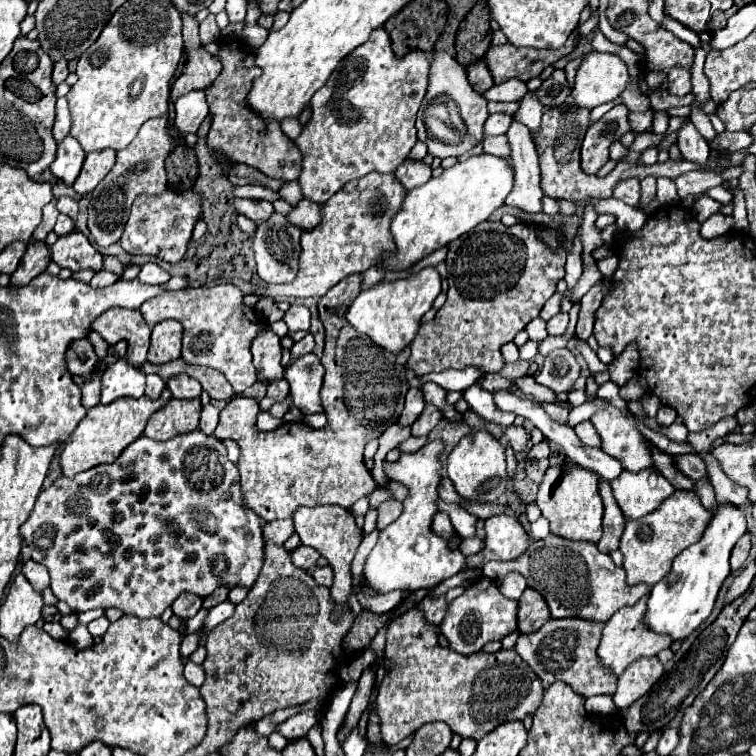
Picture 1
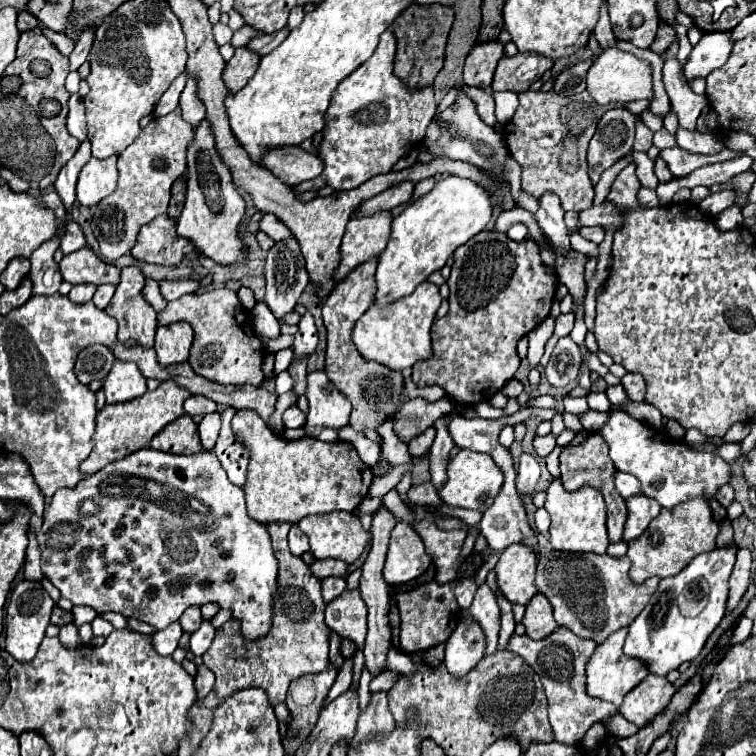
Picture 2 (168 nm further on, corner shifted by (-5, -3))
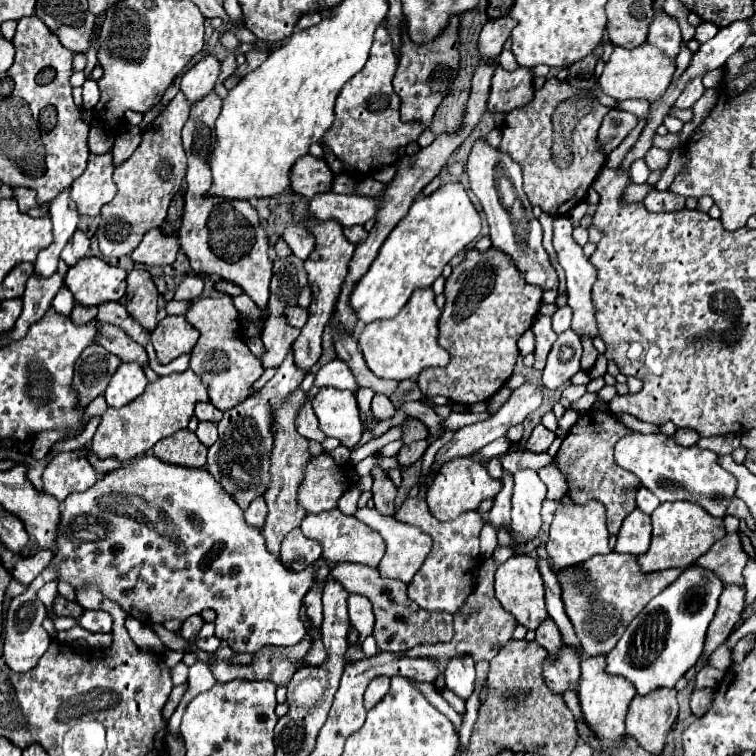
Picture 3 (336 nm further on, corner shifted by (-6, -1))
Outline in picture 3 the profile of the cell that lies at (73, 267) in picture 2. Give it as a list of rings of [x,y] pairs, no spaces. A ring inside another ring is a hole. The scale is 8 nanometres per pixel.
[[[82,258],[70,266],[64,284],[74,294],[74,300],[84,306],[98,306],[108,300],[120,300],[126,292],[126,270],[110,266],[102,258]]]

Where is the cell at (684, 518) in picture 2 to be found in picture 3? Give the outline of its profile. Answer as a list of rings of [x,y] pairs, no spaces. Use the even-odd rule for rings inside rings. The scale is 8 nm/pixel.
[[[664,502],[652,512],[652,542],[648,552],[638,556],[642,572],[656,572],[666,568],[688,568],[692,566],[708,548],[726,534],[724,522],[708,514],[702,506],[694,502]]]

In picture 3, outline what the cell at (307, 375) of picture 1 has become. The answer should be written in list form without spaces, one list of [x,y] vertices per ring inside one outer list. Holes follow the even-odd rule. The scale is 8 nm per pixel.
[[[332,386],[320,388],[312,398],[312,408],[320,422],[320,430],[326,436],[334,436],[342,446],[354,446],[362,436],[362,424],[358,418],[356,396],[350,390],[338,390]]]

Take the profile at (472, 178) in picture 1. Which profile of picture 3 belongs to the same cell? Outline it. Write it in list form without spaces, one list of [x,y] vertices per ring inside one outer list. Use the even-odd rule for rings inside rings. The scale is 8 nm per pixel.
[[[448,182],[430,196],[414,200],[410,212],[396,224],[378,258],[350,294],[350,306],[368,324],[380,318],[394,318],[416,288],[428,288],[442,274],[444,266],[480,234],[482,218],[460,182]]]

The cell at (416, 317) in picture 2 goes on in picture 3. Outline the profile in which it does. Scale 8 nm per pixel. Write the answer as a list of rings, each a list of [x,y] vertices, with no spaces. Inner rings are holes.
[[[420,288],[420,290],[414,290],[410,302],[394,318],[366,324],[364,330],[360,332],[358,344],[368,368],[380,378],[400,382],[400,380],[418,376],[420,370],[428,366],[446,366],[450,356],[436,342],[438,318],[440,318],[440,310],[434,302],[432,288]]]

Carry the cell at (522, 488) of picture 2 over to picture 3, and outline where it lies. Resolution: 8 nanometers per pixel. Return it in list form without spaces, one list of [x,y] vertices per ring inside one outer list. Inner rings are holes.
[[[532,468],[518,470],[514,474],[514,496],[512,496],[512,532],[514,544],[526,544],[532,540],[540,526],[540,504],[546,498],[546,484]]]

